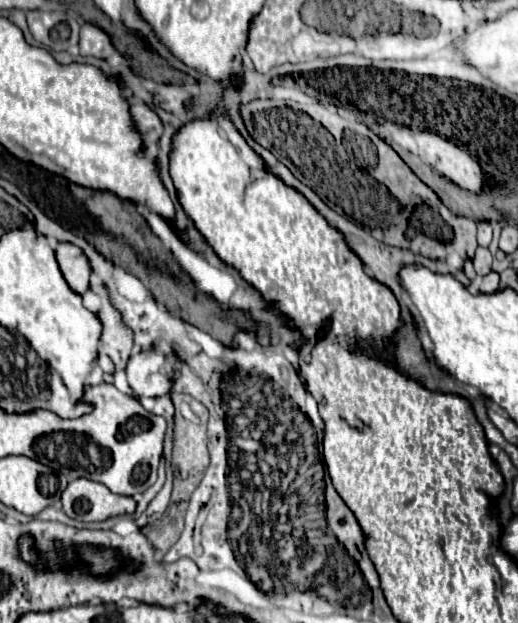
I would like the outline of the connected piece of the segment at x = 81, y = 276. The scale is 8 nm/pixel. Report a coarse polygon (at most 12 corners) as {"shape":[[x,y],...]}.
{"shape":[[59,242],[55,254],[67,284],[89,290],[91,262],[71,242]]}

